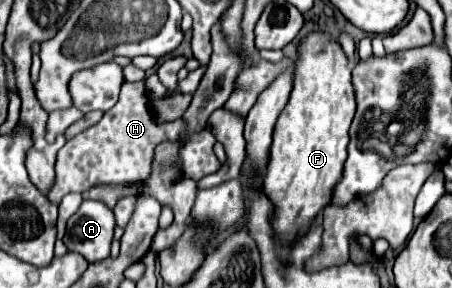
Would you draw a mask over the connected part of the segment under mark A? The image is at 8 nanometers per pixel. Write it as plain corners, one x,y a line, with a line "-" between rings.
84,200
78,212
68,220
64,244
68,252
82,254
88,262
102,262
110,256
114,234
114,214
102,202

